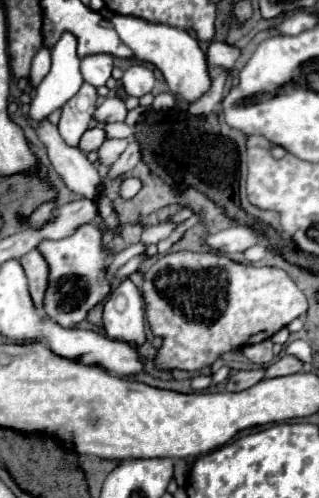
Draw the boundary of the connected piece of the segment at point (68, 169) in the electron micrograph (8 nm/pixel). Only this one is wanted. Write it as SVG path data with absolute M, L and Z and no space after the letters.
M49 119L39 121L37 137L47 147L53 169L61 175L61 179L71 191L87 197L91 195L91 191L95 191L95 187L99 187L103 179L95 171L93 163L89 163L89 159L81 153L81 149L69 147L61 139L57 125L53 125Z

